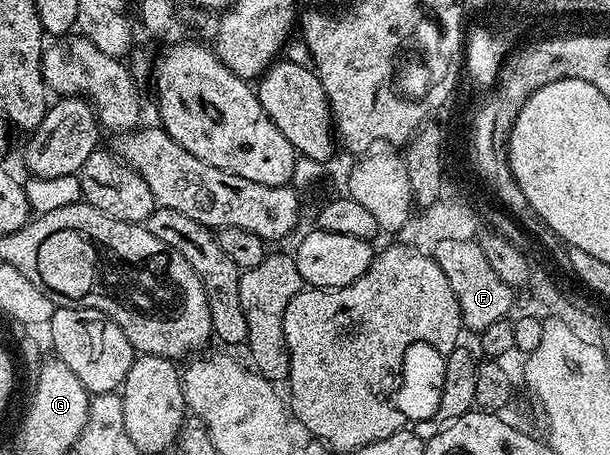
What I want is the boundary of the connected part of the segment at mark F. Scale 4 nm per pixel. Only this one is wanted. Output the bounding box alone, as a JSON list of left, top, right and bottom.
[433,239,515,334]

